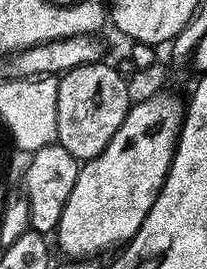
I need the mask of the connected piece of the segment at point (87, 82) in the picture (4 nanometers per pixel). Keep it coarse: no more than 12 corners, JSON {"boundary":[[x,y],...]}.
{"boundary":[[108,61],[56,83],[56,142],[98,157],[128,116],[129,80]]}

